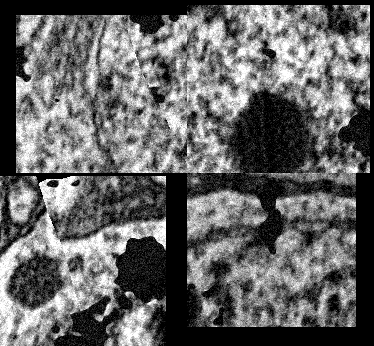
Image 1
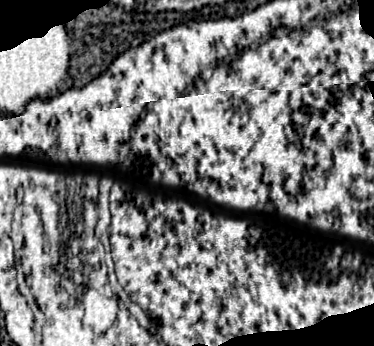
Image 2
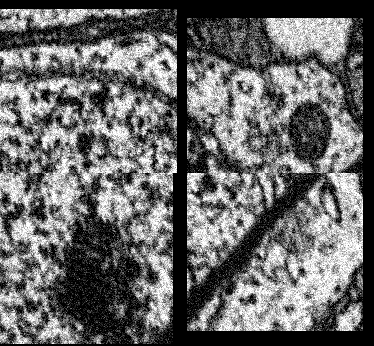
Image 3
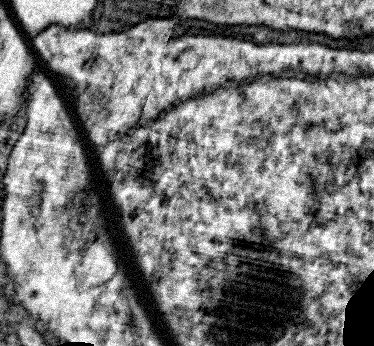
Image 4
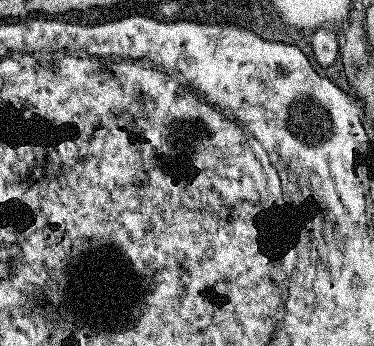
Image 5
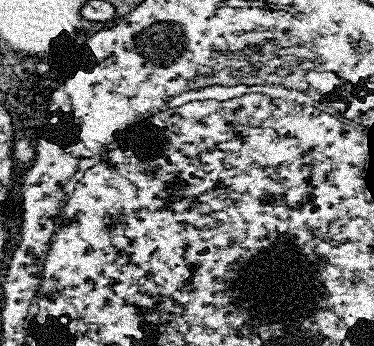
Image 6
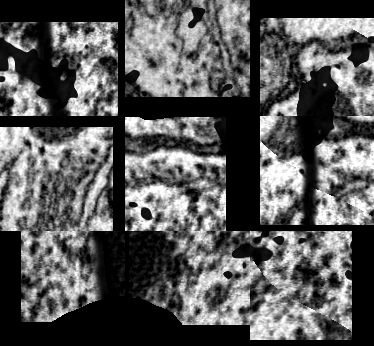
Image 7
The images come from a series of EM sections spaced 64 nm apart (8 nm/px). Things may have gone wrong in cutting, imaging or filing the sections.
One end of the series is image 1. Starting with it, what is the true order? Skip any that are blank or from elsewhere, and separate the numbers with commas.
1, 5, 6, 7, 2, 4, 3

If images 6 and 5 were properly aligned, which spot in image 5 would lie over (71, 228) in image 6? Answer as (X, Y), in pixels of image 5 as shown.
(106, 73)

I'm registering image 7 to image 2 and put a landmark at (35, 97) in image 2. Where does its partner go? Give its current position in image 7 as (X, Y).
(324, 38)

